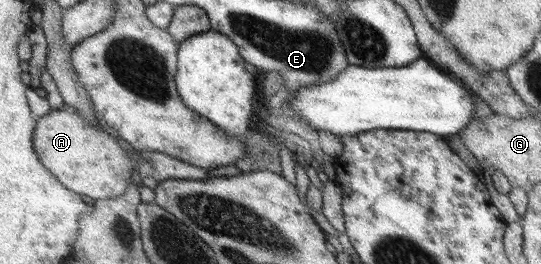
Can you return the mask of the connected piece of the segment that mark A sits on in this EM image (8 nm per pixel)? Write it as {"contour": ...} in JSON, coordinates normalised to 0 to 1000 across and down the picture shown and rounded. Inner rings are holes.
{"contour":[[[126,394],[72,447],[65,557],[78,610],[122,712],[166,761],[207,754],[233,731],[240,663],[255,629],[251,572],[237,580],[226,564],[211,519],[174,485],[172,470],[159,470]]]}

